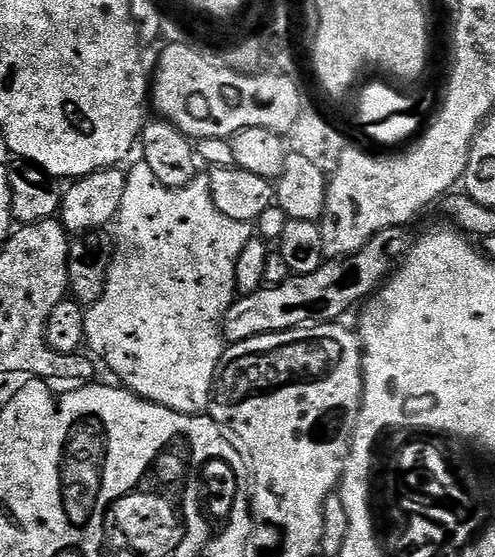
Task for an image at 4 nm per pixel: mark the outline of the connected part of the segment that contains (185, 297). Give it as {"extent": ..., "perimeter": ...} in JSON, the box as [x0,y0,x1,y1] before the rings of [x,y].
{"extent":[85,160,256,416],"perimeter":[[[141,160],[135,162],[134,167],[129,167],[126,170],[124,200],[120,200],[116,219],[116,227],[118,226],[116,238],[120,243],[120,249],[115,253],[107,273],[107,284],[102,298],[85,307],[85,345],[88,350],[90,346],[91,351],[89,350],[89,353],[91,355],[102,354],[107,368],[119,378],[115,379],[125,389],[138,395],[139,398],[147,398],[149,402],[163,405],[164,408],[174,409],[178,413],[198,416],[210,409],[210,394],[214,390],[216,368],[220,364],[224,349],[224,319],[228,308],[234,303],[236,297],[236,260],[240,260],[240,252],[244,252],[244,244],[250,238],[255,237],[256,230],[251,223],[231,220],[229,216],[224,216],[224,212],[220,212],[220,208],[216,208],[216,204],[212,204],[210,183],[205,177],[195,178],[192,184],[188,184],[184,188],[168,188],[164,184],[160,184],[160,180],[156,180],[156,175],[152,172],[152,168],[148,168],[146,162]]]}

